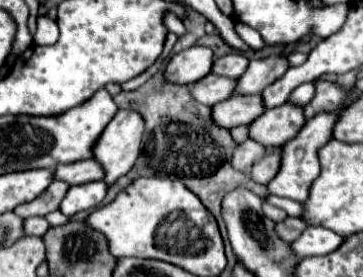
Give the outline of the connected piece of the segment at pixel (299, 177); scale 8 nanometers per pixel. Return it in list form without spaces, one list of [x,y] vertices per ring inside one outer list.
[[[338,111],[334,113],[322,113],[322,115],[316,115],[314,119],[310,119],[302,129],[300,133],[290,139],[286,145],[282,145],[282,163],[280,163],[280,169],[276,173],[276,177],[266,185],[270,193],[278,195],[278,197],[288,197],[288,199],[294,199],[294,201],[304,201],[306,195],[308,195],[308,189],[310,189],[310,183],[320,175],[320,163],[318,163],[318,157],[316,157],[316,151],[330,141],[332,137],[332,127],[338,119]]]

